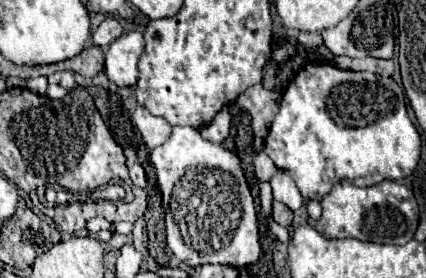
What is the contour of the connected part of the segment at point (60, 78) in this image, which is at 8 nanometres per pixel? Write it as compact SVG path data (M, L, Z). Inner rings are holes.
M55 72L53 76L49 76L49 82L51 84L59 84L59 86L63 86L67 90L75 88L75 78L73 78L71 72Z

